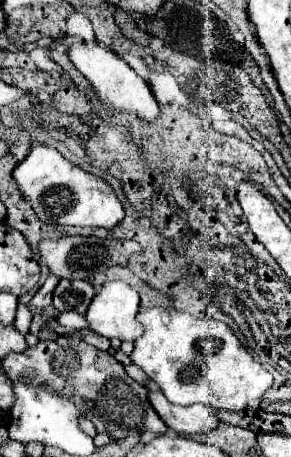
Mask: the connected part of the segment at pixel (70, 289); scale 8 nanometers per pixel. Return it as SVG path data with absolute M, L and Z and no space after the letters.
M61 279L53 293L53 305L61 313L77 311L77 313L85 315L93 295L95 295L95 289L85 279Z

